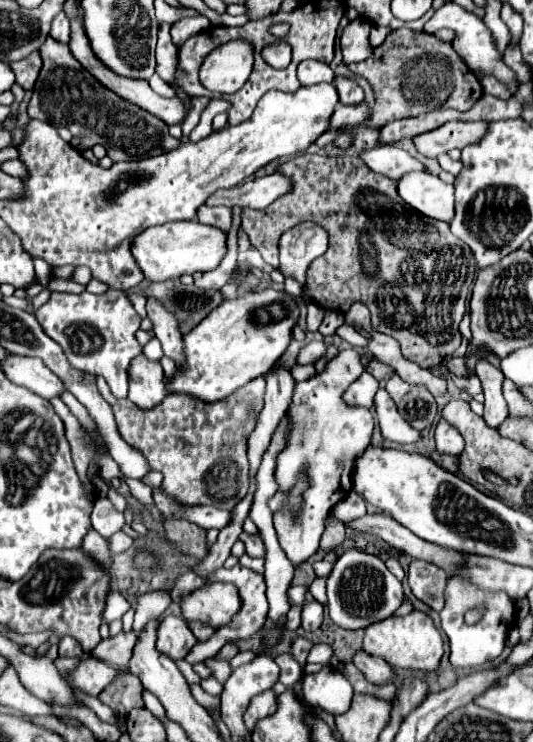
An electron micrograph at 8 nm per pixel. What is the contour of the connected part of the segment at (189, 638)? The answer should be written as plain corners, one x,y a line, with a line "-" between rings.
167,615
157,627
157,649
171,659
183,659
197,643
187,621
175,615

